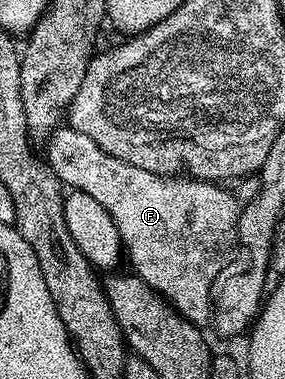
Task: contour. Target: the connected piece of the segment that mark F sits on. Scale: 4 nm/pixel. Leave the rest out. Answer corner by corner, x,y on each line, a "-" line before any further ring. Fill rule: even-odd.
68,126
57,129
51,140
52,144
53,153
47,156
49,167
61,179
62,185
83,194
91,194
91,198
95,198
95,202
100,202
103,210
111,214
121,235
127,264
129,260
133,267
130,269
135,275
155,289
183,319
198,326
208,325
213,314
213,259
216,258
221,243
228,236
230,239
237,230
239,203
234,193
217,182
196,178
177,180
181,178
160,176
151,170
131,166
95,146
95,142
87,138
87,134
79,134
79,130

